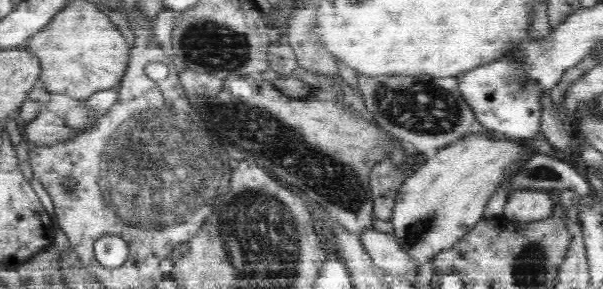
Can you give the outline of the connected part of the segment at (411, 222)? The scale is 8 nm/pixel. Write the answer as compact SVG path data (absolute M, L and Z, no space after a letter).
M486 130L477 135L467 135L461 138L461 141L442 148L439 153L433 153L424 165L416 167L412 177L405 179L399 187L400 193L390 221L394 228L393 235L403 251L415 260L417 268L427 261L432 261L443 250L453 247L472 226L481 221L481 213L486 211L490 198L501 187L501 183L513 176L515 167L521 166L529 159L527 149L520 141L507 139Z

